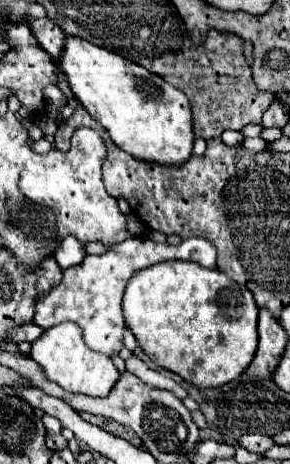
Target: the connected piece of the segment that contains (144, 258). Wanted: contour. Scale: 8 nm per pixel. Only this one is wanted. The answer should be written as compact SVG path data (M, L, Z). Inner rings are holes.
M134 237L108 247L108 251L102 255L86 255L82 263L64 271L62 283L58 283L54 291L38 299L34 323L42 329L48 329L62 321L72 321L82 327L84 341L90 349L108 357L116 355L124 347L126 323L122 317L122 297L126 291L126 283L140 269L162 261L194 261L202 267L216 267L216 249L210 241L200 237L184 239L178 247L172 247L168 243L154 243L146 237Z

